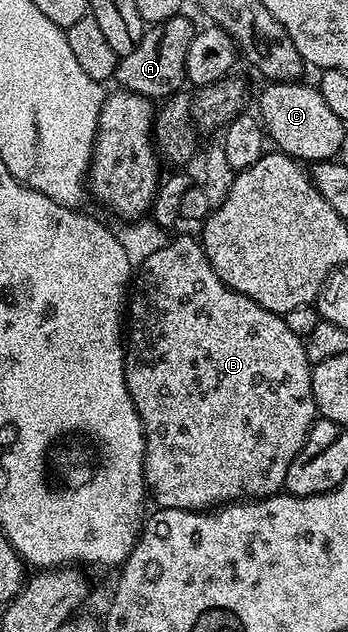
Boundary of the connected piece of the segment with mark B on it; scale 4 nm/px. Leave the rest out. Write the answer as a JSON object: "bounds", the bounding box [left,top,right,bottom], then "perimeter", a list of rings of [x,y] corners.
{"bounds":[124,235,318,510],"perimeter":[[[190,235],[165,241],[158,252],[154,252],[142,263],[134,274],[134,285],[130,290],[130,301],[126,306],[126,349],[124,351],[124,375],[132,399],[144,419],[146,435],[146,490],[161,510],[207,510],[223,506],[229,502],[243,502],[254,498],[268,498],[284,490],[286,472],[294,456],[306,444],[313,422],[317,421],[318,411],[312,387],[313,363],[309,362],[304,347],[304,339],[294,336],[286,328],[286,320],[281,315],[262,308],[254,300],[242,296],[230,288],[214,272],[206,256],[203,245]]]}

